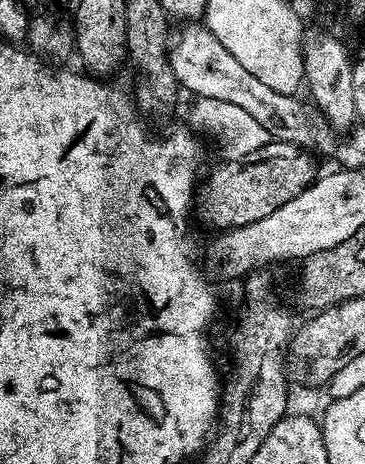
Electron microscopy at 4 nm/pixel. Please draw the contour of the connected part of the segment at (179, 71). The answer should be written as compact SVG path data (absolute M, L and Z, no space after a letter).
M193 21L184 27L186 28L182 31L179 39L174 45L172 42L172 45L168 48L169 63L180 88L184 90L186 88L193 92L194 96L219 99L219 101L232 103L232 105L246 110L252 118L267 129L270 138L276 142L295 144L308 149L314 156L320 158L333 157L338 153L340 134L330 125L330 122L318 106L310 100L305 99L303 101L299 99L300 96L296 94L289 95L274 91L266 84L258 81L248 69L238 62L234 55L227 51L227 48L217 40L217 37L204 24Z

